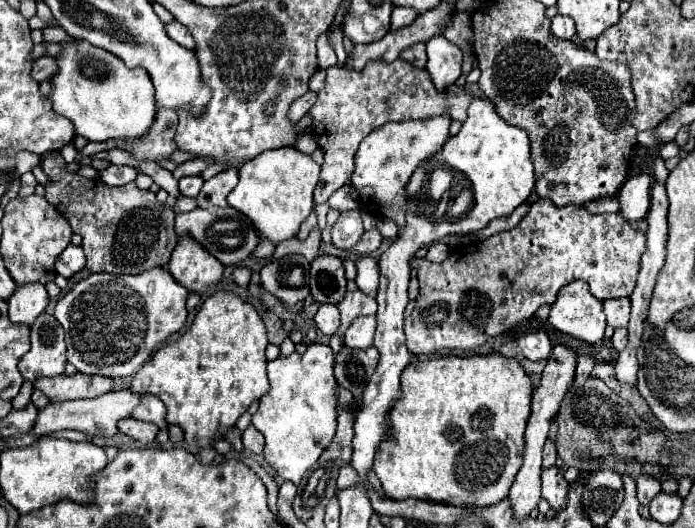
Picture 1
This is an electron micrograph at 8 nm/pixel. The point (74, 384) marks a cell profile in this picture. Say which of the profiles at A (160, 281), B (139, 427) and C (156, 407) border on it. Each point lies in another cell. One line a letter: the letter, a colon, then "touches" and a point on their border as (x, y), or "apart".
A: touches (94, 374)
B: apart
C: apart

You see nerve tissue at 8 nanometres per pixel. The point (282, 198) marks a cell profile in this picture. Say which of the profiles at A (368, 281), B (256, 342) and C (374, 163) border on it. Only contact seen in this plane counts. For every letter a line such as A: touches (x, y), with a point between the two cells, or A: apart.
A: apart
B: apart
C: apart

